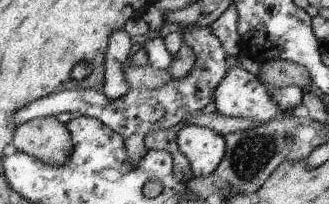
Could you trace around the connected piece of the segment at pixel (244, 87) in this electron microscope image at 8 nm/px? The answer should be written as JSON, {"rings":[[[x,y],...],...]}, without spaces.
{"rings":[[[242,67],[228,68],[225,78],[217,86],[214,100],[217,107],[217,113],[221,116],[231,118],[247,118],[253,120],[254,126],[261,125],[280,116],[291,117],[294,115],[293,109],[279,107],[268,89],[262,84],[256,73],[249,73]]]}

